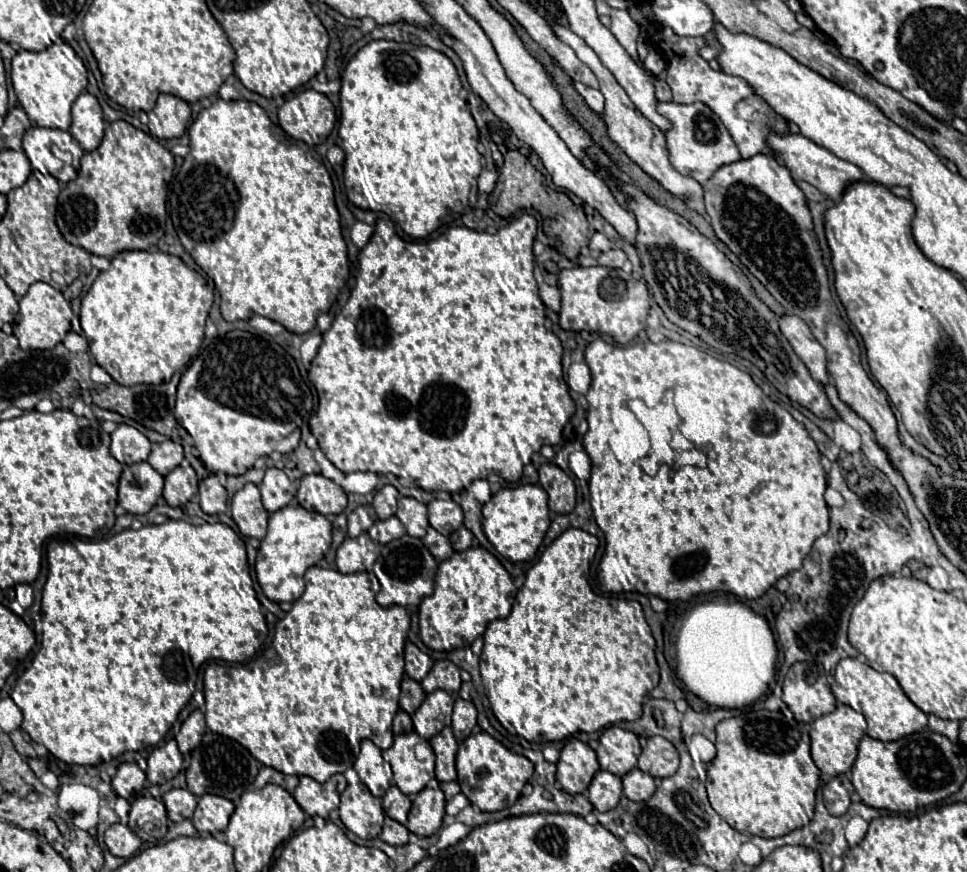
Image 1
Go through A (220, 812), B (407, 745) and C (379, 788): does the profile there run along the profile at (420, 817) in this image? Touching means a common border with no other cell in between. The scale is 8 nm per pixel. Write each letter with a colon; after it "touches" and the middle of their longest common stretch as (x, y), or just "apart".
A: apart
B: touches (420, 790)
C: apart

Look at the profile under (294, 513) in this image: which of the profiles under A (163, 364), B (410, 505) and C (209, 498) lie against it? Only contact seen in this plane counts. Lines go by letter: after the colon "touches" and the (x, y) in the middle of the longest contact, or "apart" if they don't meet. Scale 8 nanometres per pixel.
A: apart
B: apart
C: apart

